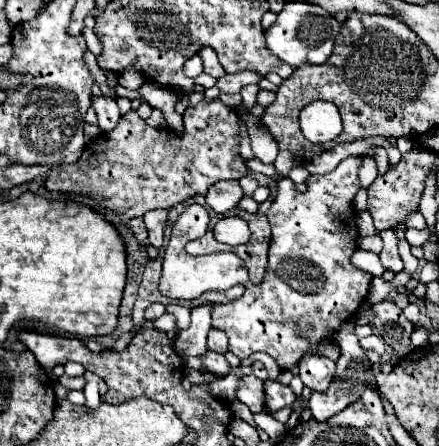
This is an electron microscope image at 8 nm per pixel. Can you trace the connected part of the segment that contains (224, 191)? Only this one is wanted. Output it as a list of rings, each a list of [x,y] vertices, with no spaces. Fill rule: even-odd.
[[[224,180],[224,182],[216,182],[208,188],[208,194],[206,194],[206,204],[218,212],[218,214],[224,214],[228,212],[230,208],[234,208],[238,204],[238,200],[242,198],[242,188],[238,184],[238,180]]]

